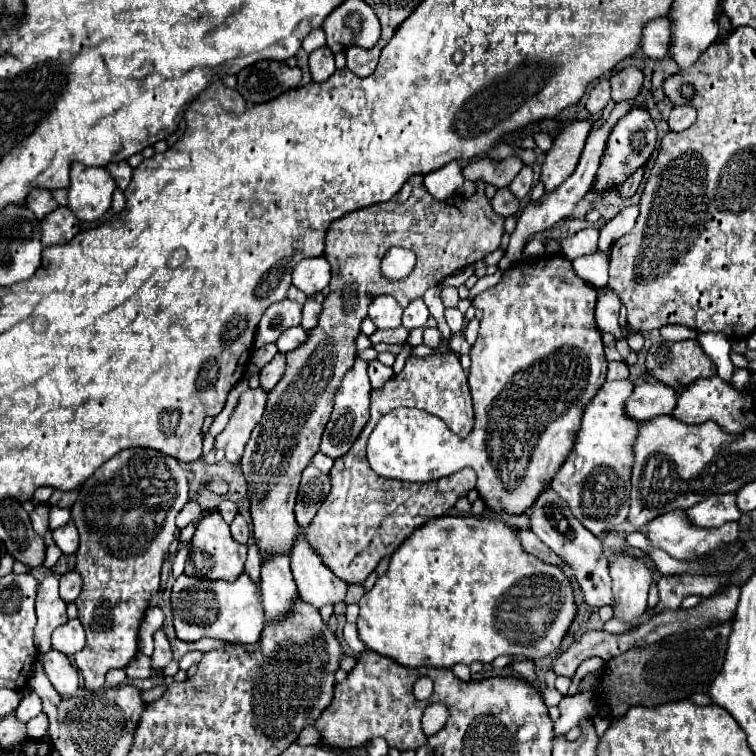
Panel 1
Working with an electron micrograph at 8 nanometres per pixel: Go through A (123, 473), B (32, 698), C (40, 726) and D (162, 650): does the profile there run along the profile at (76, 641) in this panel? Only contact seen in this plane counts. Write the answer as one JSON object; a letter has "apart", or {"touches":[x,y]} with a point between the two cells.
{"A":{"touches":[84,636]},"B":"apart","C":"apart","D":"apart"}

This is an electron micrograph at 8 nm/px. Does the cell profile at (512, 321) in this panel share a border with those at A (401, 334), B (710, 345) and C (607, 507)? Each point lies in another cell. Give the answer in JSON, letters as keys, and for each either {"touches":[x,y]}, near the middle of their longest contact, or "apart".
{"A":"apart","B":"apart","C":{"touches":[577,432]}}

